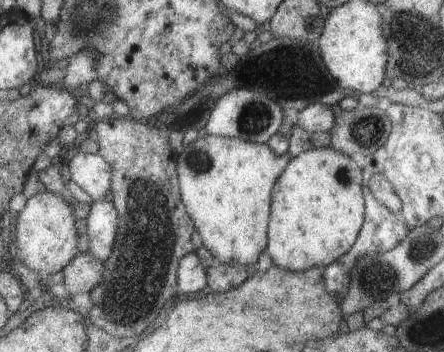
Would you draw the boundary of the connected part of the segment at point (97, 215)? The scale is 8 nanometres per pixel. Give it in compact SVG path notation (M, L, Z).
M107 197L92 202L86 218L90 252L106 262L113 255L119 231L119 212L112 200Z

